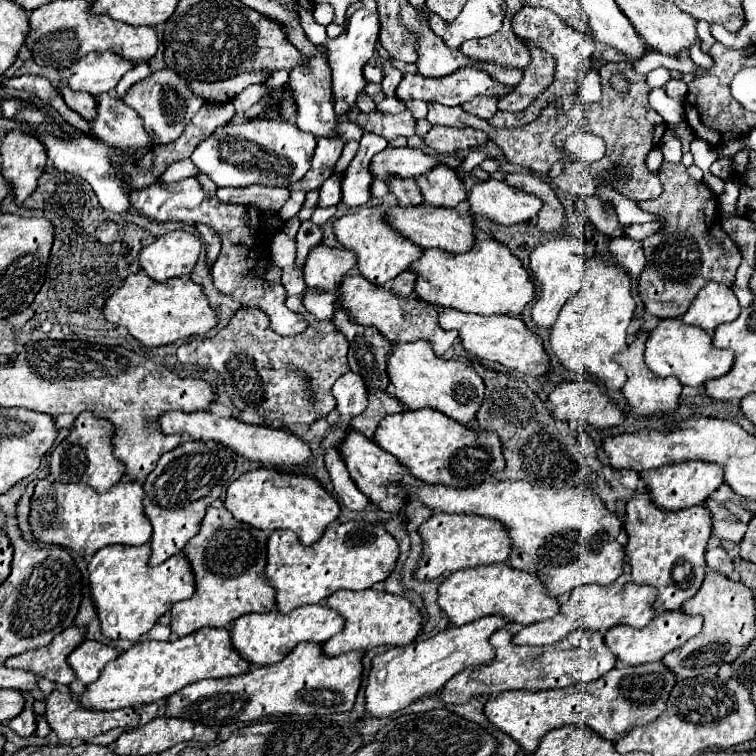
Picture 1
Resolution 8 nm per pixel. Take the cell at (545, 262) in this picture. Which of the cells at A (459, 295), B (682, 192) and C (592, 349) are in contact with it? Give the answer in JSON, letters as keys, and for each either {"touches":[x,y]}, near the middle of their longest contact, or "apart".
{"A":{"touches":[532,278]},"B":"apart","C":{"touches":[571,297]}}

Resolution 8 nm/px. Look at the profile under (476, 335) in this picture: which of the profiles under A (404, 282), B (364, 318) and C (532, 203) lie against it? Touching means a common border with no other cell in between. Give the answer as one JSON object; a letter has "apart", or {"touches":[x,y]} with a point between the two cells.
{"A":"apart","B":{"touches":[442,327]},"C":"apart"}

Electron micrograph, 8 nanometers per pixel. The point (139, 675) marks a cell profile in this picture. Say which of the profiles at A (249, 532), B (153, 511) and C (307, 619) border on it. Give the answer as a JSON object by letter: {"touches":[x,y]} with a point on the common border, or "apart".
{"A":{"touches":[199,629]},"B":"apart","C":{"touches":[236,650]}}

